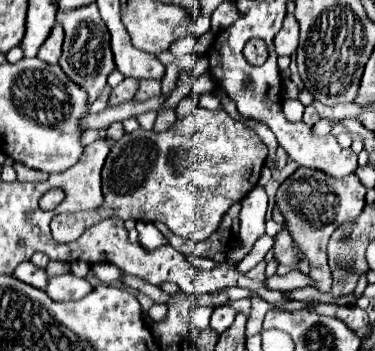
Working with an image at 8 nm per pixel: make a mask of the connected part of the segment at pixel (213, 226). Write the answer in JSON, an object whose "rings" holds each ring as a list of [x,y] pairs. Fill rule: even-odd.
{"rings":[[[196,108],[190,116],[186,116],[186,118],[182,118],[182,120],[176,120],[176,124],[174,124],[168,132],[156,134],[156,132],[152,132],[152,130],[148,130],[148,132],[146,132],[146,130],[136,130],[136,132],[132,132],[132,134],[124,134],[118,142],[112,144],[112,152],[108,154],[106,164],[104,164],[104,168],[102,168],[104,208],[100,208],[100,212],[78,212],[78,214],[74,212],[74,214],[60,214],[60,216],[54,216],[54,218],[52,218],[52,224],[50,224],[52,236],[54,236],[58,242],[72,242],[72,240],[80,238],[80,234],[82,234],[88,226],[92,226],[96,220],[102,220],[102,216],[116,216],[116,218],[122,218],[122,220],[128,220],[128,218],[132,218],[132,220],[164,220],[164,224],[166,224],[174,234],[178,234],[178,236],[182,236],[182,238],[188,238],[188,240],[206,240],[212,232],[218,230],[218,226],[220,226],[220,222],[222,222],[222,216],[228,212],[228,208],[230,208],[234,202],[240,202],[240,200],[258,184],[258,178],[260,178],[262,166],[264,166],[266,154],[268,154],[268,150],[266,150],[266,144],[260,140],[260,136],[258,136],[254,130],[250,130],[248,126],[244,126],[244,124],[232,120],[224,110],[212,112],[212,110]]]}

